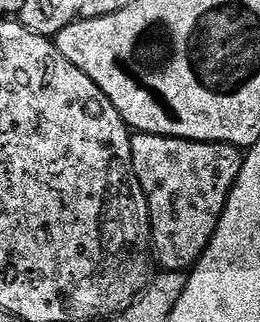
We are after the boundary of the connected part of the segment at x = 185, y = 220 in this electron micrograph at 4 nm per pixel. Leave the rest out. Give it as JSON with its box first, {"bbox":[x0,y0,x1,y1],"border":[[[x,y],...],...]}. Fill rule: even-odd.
{"bbox":[131,133,244,271],"border":[[[136,133],[131,139],[131,159],[137,180],[141,180],[141,188],[147,197],[153,254],[158,265],[160,262],[164,271],[190,271],[206,252],[219,227],[219,217],[225,212],[231,189],[243,167],[244,155],[240,147],[230,146],[227,142],[190,142],[184,138]]]}

